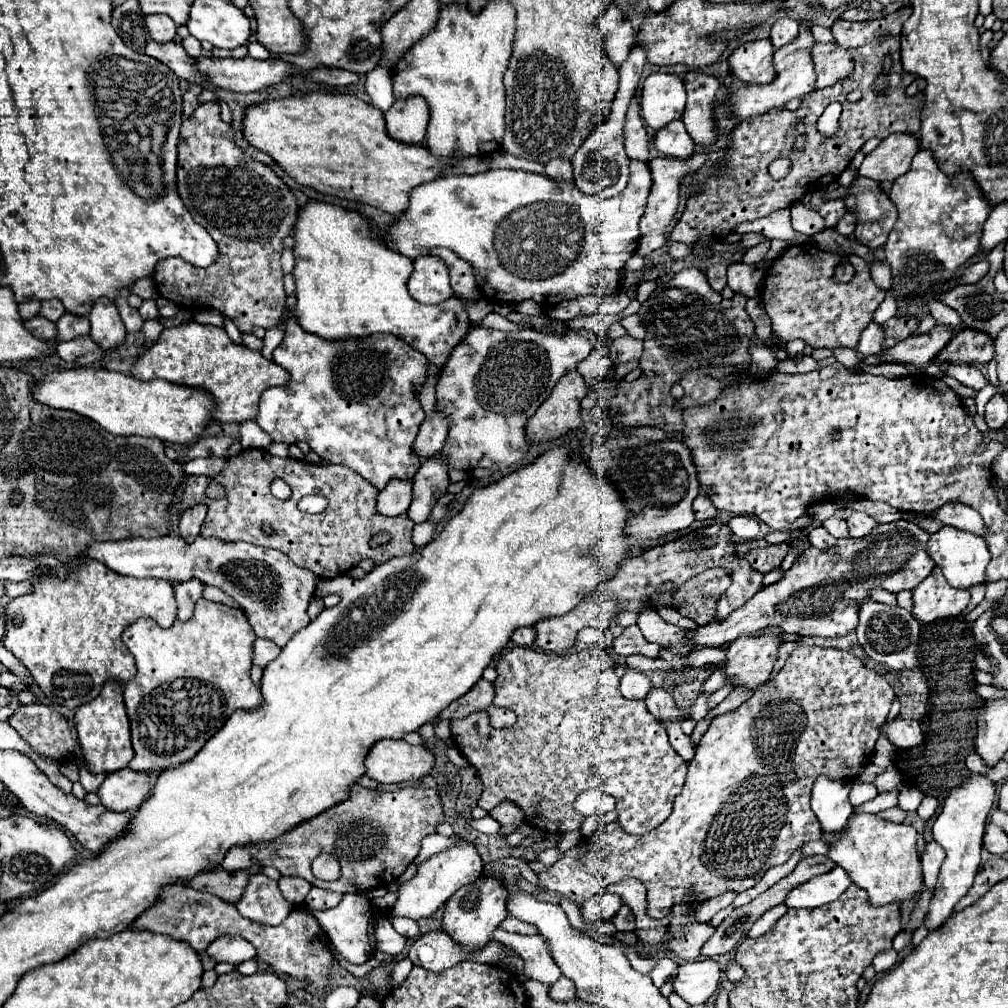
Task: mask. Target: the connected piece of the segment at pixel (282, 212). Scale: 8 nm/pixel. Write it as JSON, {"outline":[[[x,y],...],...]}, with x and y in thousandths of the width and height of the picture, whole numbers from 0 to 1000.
{"outline":[[[215,100],[197,104],[197,108],[180,124],[176,186],[191,217],[201,223],[217,243],[217,255],[203,267],[191,265],[178,255],[158,259],[152,273],[158,293],[188,307],[215,307],[229,316],[239,330],[249,330],[253,324],[267,326],[277,322],[285,297],[277,257],[281,251],[281,237],[289,233],[293,225],[297,203],[291,189],[271,172],[269,166],[251,160],[231,142],[229,124],[219,118],[219,106]]]}

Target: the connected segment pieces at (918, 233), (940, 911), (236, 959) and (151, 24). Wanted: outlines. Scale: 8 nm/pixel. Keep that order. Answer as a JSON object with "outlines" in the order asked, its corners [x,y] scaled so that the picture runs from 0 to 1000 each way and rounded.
{"outlines":[[[[914,148],[908,154],[904,168],[886,182],[881,194],[892,211],[878,241],[878,255],[886,269],[886,285],[880,289],[878,299],[868,307],[866,320],[878,320],[888,314],[890,295],[924,293],[920,289],[938,283],[945,271],[971,249],[975,221],[983,209],[961,174],[941,178],[920,148]]],[[[965,767],[959,773],[959,777],[951,779],[949,783],[945,783],[939,789],[939,793],[936,797],[936,805],[928,813],[926,830],[939,844],[939,850],[936,854],[930,882],[924,892],[924,898],[922,898],[922,912],[920,912],[922,924],[928,924],[936,918],[936,914],[945,906],[947,896],[965,878],[965,872],[967,872],[967,868],[971,864],[971,856],[973,856],[973,830],[975,830],[975,822],[979,816],[979,809],[985,801],[985,795],[987,795],[987,775],[983,775],[981,771],[977,771],[973,767]]],[[[221,928],[215,934],[211,934],[205,939],[205,945],[215,955],[217,953],[225,953],[225,955],[231,955],[231,957],[247,953],[247,951],[251,951],[255,947],[253,939],[247,934],[243,934],[239,930],[229,930],[229,928]]],[[[144,15],[146,27],[150,31],[150,37],[158,43],[172,41],[176,35],[176,25],[168,15]]]]}

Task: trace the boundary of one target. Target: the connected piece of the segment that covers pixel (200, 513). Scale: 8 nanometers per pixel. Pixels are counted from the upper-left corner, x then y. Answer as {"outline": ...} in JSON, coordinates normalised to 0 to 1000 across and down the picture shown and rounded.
{"outline":[[[193,501],[193,505],[186,505],[182,511],[180,511],[180,517],[178,517],[178,531],[182,533],[182,537],[189,539],[193,535],[193,531],[199,529],[199,519],[205,511],[205,505],[203,501]]]}

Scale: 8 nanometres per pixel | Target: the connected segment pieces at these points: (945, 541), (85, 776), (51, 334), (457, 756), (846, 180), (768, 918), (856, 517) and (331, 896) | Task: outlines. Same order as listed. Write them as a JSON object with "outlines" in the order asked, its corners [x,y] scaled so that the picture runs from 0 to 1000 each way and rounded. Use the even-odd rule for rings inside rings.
{"outlines":[[[[936,523],[928,531],[922,533],[920,537],[920,551],[928,557],[928,561],[936,566],[938,574],[941,576],[943,582],[949,584],[961,584],[965,580],[979,578],[977,564],[983,557],[983,549],[979,545],[977,535],[971,535],[969,531],[963,531],[961,527],[951,527],[947,523]]],[[[82,759],[82,761],[80,761],[80,771],[78,771],[78,775],[80,775],[80,779],[84,781],[86,787],[96,787],[98,779],[102,777],[102,771],[104,771],[104,769],[92,769],[92,767]]],[[[33,314],[33,316],[27,316],[25,320],[25,326],[31,328],[37,336],[45,336],[45,338],[51,338],[55,336],[55,320],[47,320],[47,316],[43,314]]],[[[443,741],[443,753],[445,753],[453,763],[465,761],[465,755],[461,753],[461,749],[459,749],[453,741]]],[[[852,150],[852,154],[848,154],[848,160],[844,160],[842,168],[836,170],[836,174],[832,176],[832,182],[834,182],[834,184],[842,186],[842,184],[848,180],[848,176],[850,176],[850,168],[852,168],[852,164],[854,164],[854,158],[856,158],[856,152]]],[[[771,898],[771,900],[767,900],[767,902],[763,902],[757,910],[753,910],[753,912],[747,916],[747,920],[745,920],[739,928],[741,928],[741,930],[755,930],[757,926],[761,926],[761,924],[771,916],[773,910],[779,908],[779,904],[781,904],[781,900],[777,900],[777,898]]],[[[846,509],[840,515],[840,521],[842,521],[842,531],[852,535],[852,533],[860,533],[868,525],[870,517],[860,509]]],[[[311,880],[303,892],[303,898],[311,900],[311,902],[328,902],[332,898],[336,898],[338,894],[338,886],[328,886],[328,884],[320,884],[316,880]]]]}

